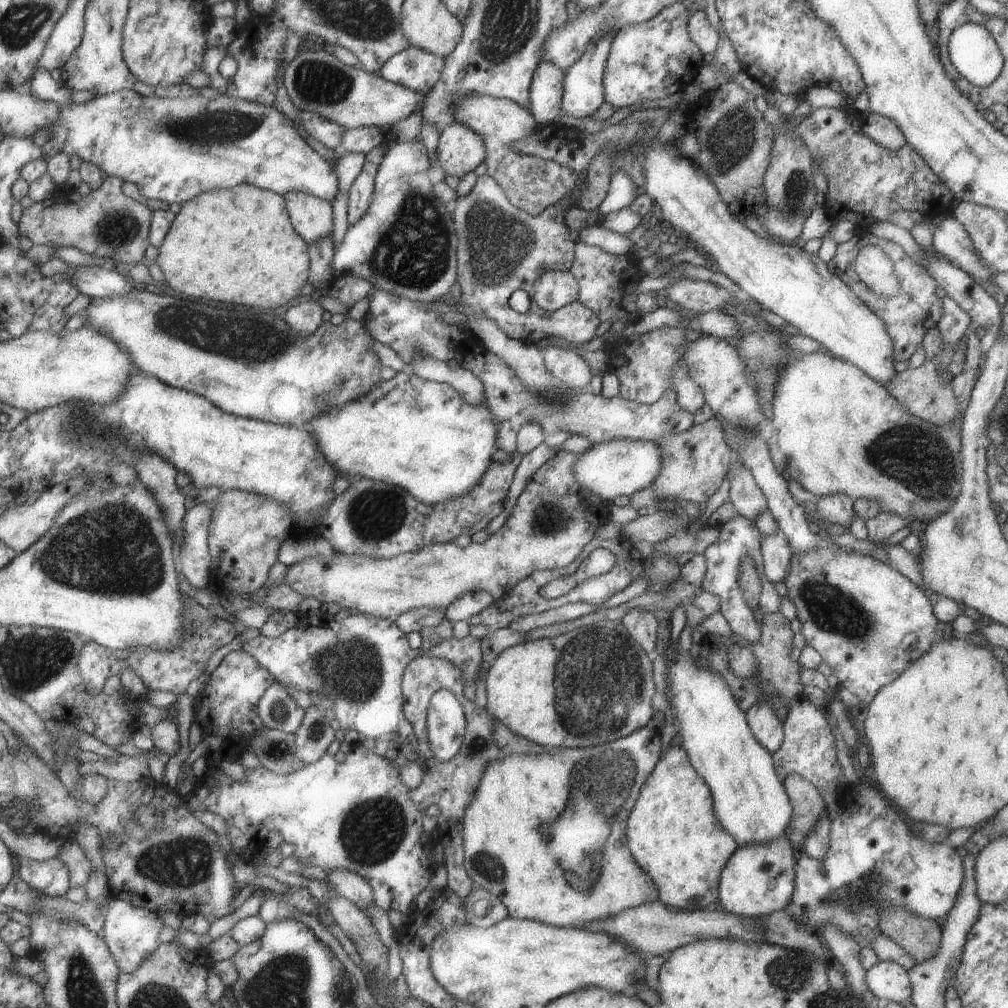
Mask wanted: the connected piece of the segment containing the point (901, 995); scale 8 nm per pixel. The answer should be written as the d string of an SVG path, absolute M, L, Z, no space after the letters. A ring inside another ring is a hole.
M877 961L865 973L865 982L878 1001L910 1002L911 985L907 971L891 961Z

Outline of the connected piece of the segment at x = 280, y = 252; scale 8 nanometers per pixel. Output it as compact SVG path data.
M240 184L228 189L217 189L202 192L188 201L181 204L179 212L174 216L167 234L158 248L158 255L155 263L160 267L164 276L164 283L168 284L175 292L181 292L185 296L190 296L193 300L202 302L215 301L232 302L233 304L244 304L250 309L263 308L263 310L273 310L277 306L287 304L292 298L297 298L302 294L302 288L308 282L308 250L307 243L295 232L291 226L290 218L285 206L285 197L282 194L260 189L250 184Z

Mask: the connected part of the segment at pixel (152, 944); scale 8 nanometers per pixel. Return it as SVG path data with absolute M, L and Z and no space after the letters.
M109 899L104 910L104 925L102 939L105 941L115 964L121 971L134 971L148 954L151 954L159 944L159 930L163 921L153 911L134 907L121 899Z

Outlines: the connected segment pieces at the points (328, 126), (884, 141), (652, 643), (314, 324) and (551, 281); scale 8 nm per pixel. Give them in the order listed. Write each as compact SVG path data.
M299 111L302 125L311 139L319 141L328 149L338 151L340 142L342 141L342 134L344 128L337 123L328 121L315 113L308 113L307 111Z
M870 112L868 114L862 131L873 142L891 150L898 149L906 143L906 138L901 130L899 130L897 123L877 113Z
M645 609L628 610L620 618L627 632L637 641L637 644L647 650L652 656L656 648L657 629L659 622Z
M314 295L307 302L285 310L281 318L298 337L308 337L323 322L321 314L323 314L323 309Z
M545 271L535 280L531 301L546 311L557 311L578 300L577 279L567 271Z

